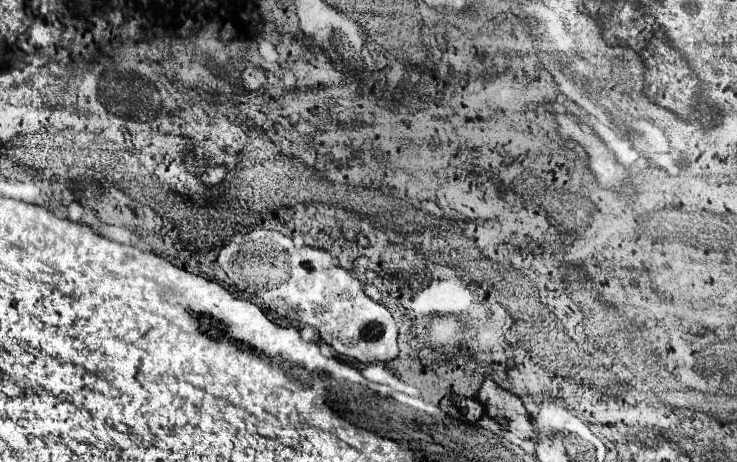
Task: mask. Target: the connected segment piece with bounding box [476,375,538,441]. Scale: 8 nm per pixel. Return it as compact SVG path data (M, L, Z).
M490 375L484 377L482 387L476 397L480 399L480 403L484 403L486 415L504 423L514 435L518 435L520 439L526 439L526 441L538 439L538 435L534 433L532 421L528 421L528 413L526 413L522 401L516 395L498 387Z

